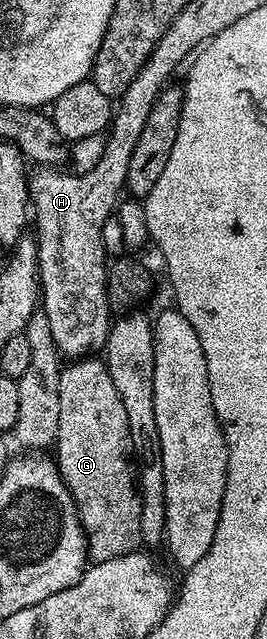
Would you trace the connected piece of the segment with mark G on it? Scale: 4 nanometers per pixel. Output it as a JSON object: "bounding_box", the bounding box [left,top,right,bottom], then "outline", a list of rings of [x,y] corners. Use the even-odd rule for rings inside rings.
{"bounding_box":[56,357,142,563],"outline":[[[78,357],[67,362],[60,373],[60,425],[58,426],[58,442],[56,444],[56,462],[70,495],[74,498],[74,504],[78,506],[78,516],[82,527],[86,530],[86,554],[94,563],[112,561],[116,557],[124,557],[128,553],[139,550],[142,538],[142,496],[136,486],[136,467],[130,464],[132,460],[132,444],[130,441],[130,426],[128,425],[128,413],[124,413],[124,401],[120,401],[120,393],[116,393],[116,385],[112,385],[112,373],[106,368],[105,362],[98,357]]]}

